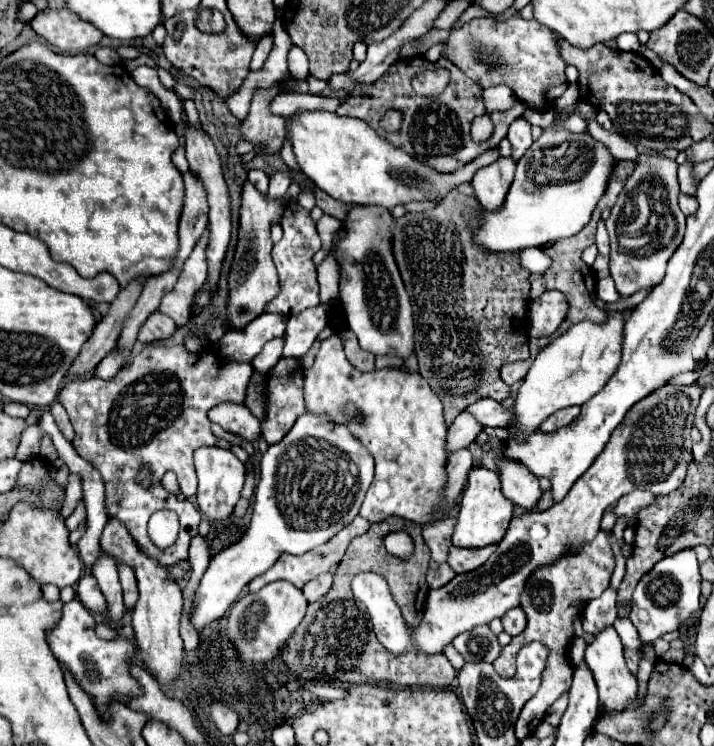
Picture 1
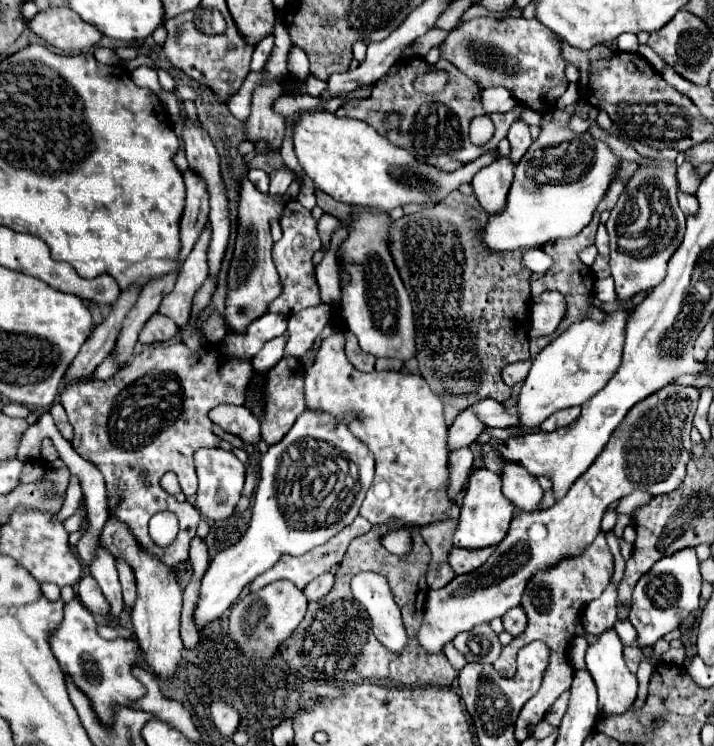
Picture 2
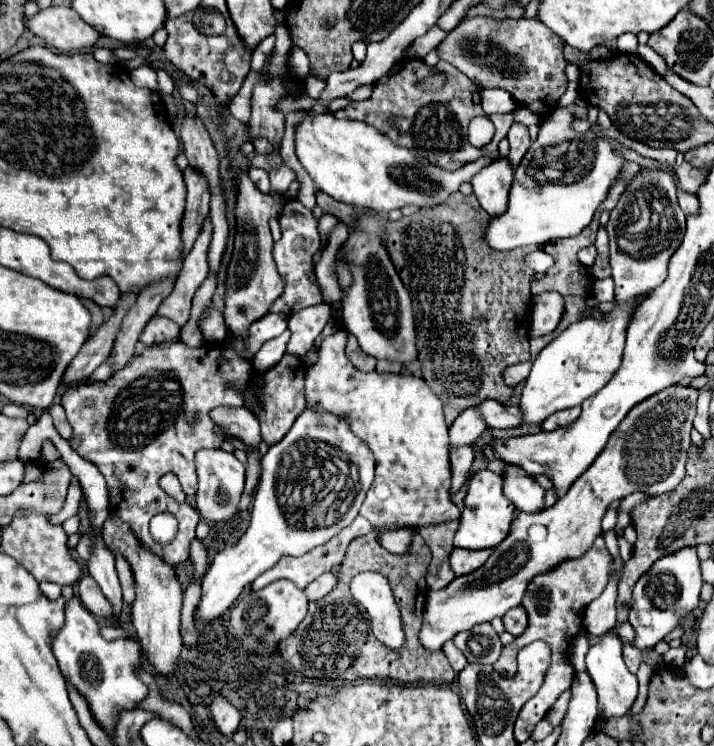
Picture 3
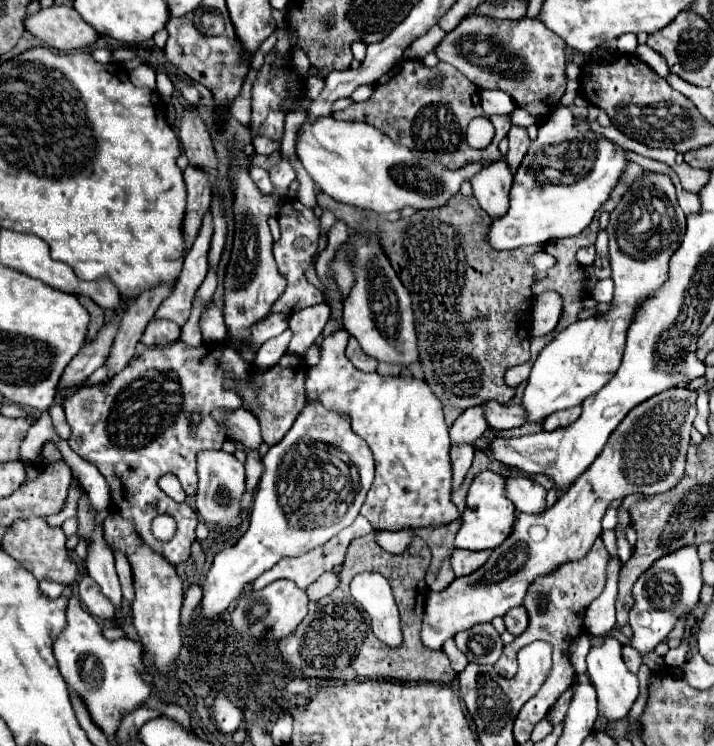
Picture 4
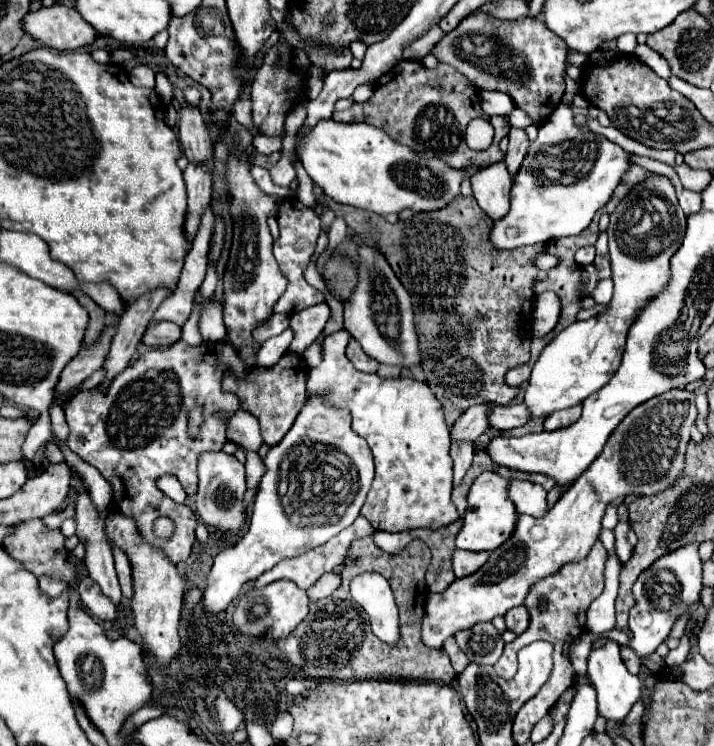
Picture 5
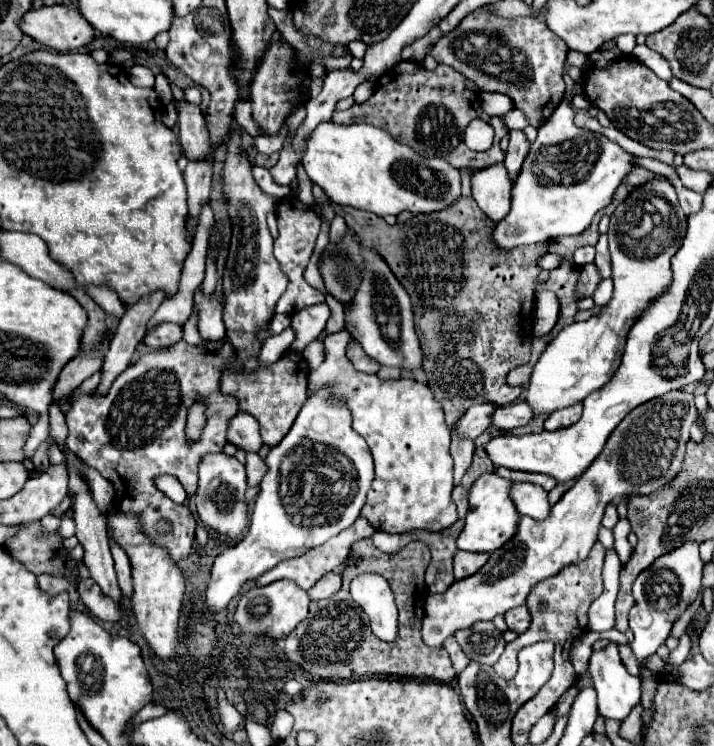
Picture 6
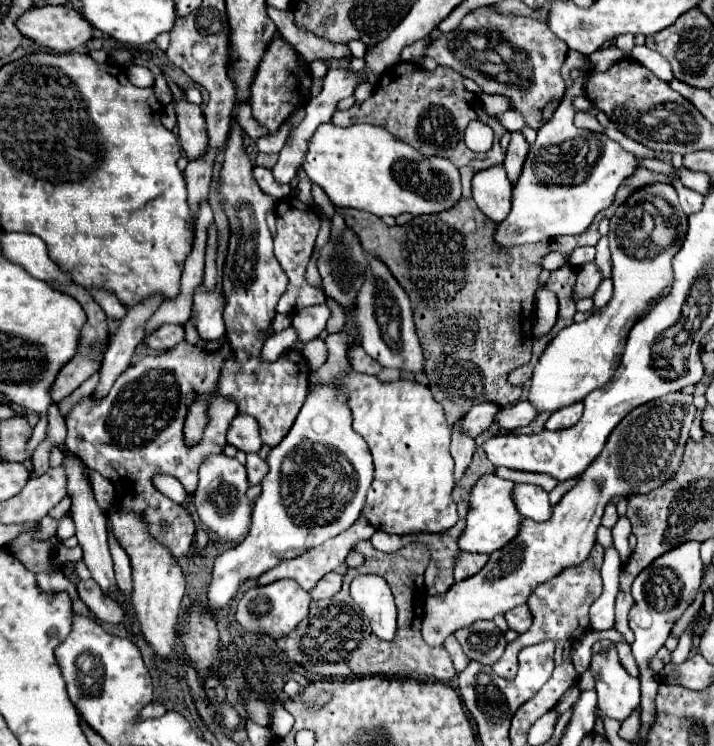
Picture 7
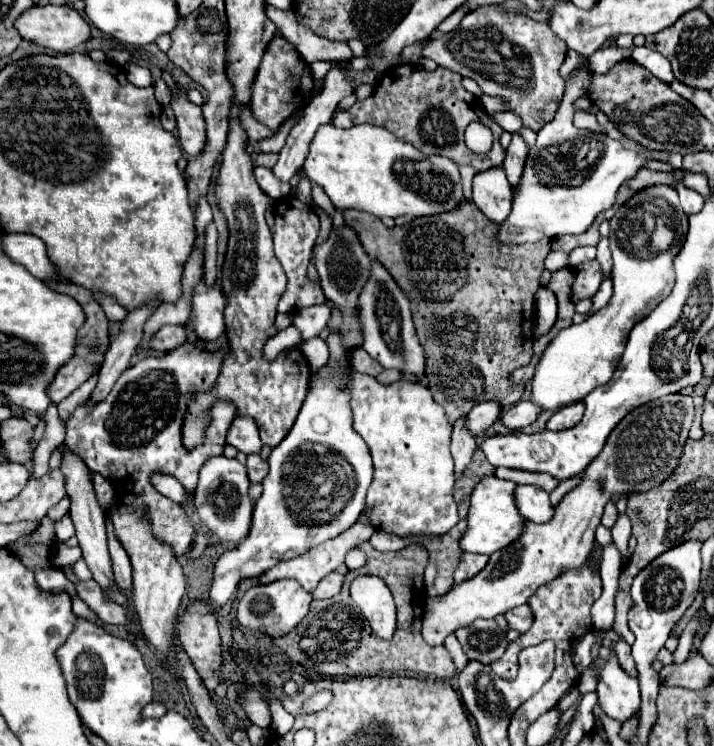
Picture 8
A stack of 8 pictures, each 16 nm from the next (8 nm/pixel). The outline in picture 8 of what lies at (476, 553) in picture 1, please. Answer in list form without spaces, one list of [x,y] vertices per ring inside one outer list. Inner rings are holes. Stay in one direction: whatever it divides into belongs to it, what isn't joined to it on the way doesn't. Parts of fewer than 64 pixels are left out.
[[[464,552],[464,554],[460,556],[458,568],[456,568],[456,572],[454,572],[454,582],[458,584],[458,582],[464,582],[464,580],[476,576],[476,574],[486,566],[486,562],[488,562],[488,556]]]

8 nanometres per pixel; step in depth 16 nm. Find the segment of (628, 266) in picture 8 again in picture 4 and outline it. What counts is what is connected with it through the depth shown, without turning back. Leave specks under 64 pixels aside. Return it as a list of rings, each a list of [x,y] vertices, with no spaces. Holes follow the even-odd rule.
[[[646,172],[636,184],[632,184],[632,188],[628,188],[628,192],[620,198],[618,206],[610,212],[610,222],[606,232],[610,236],[610,266],[616,292],[612,302],[614,308],[602,314],[600,320],[586,318],[570,324],[538,354],[522,394],[522,408],[526,412],[526,422],[542,422],[546,416],[562,408],[580,406],[588,396],[596,394],[616,374],[616,368],[620,366],[624,352],[628,324],[632,322],[632,316],[636,308],[642,304],[642,300],[652,296],[656,288],[660,288],[668,278],[668,260],[680,246],[684,234],[684,214],[678,208],[676,188],[670,176],[662,172]],[[640,194],[644,194],[646,208],[642,208],[638,202]],[[672,204],[674,204],[674,226],[662,226],[672,230],[668,230],[666,234],[654,230],[646,232],[646,228],[642,226],[642,210],[648,210],[652,214],[654,208],[660,206],[672,208]]]

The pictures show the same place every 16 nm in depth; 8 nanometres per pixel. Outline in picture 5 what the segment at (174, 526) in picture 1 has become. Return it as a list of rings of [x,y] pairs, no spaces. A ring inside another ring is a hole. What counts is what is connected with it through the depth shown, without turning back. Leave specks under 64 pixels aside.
[[[160,518],[160,520],[156,520],[154,530],[156,530],[154,534],[156,534],[158,538],[160,538],[160,536],[162,536],[162,538],[166,538],[166,536],[170,538],[170,536],[174,534],[174,522],[172,522],[170,518]]]

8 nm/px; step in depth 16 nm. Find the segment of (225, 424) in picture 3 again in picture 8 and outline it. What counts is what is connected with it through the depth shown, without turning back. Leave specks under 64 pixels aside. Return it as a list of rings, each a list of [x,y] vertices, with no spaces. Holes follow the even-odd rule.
[[[236,416],[228,428],[228,444],[238,448],[244,454],[258,454],[262,448],[262,440],[258,436],[258,426],[248,416]]]

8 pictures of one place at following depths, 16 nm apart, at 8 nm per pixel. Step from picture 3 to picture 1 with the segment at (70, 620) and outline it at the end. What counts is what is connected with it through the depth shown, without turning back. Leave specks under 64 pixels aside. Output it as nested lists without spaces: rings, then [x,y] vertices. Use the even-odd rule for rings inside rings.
[[[78,598],[64,604],[62,618],[58,620],[58,624],[54,628],[50,628],[46,632],[46,636],[48,636],[48,646],[54,652],[54,656],[64,666],[68,666],[68,670],[74,672],[74,676],[82,684],[82,688],[94,696],[96,706],[100,706],[102,714],[106,714],[106,704],[110,700],[124,702],[132,696],[142,694],[140,684],[128,674],[128,664],[132,660],[132,654],[134,654],[134,644],[120,640],[120,638],[112,640],[112,642],[100,640],[94,634],[92,614],[80,604]]]

